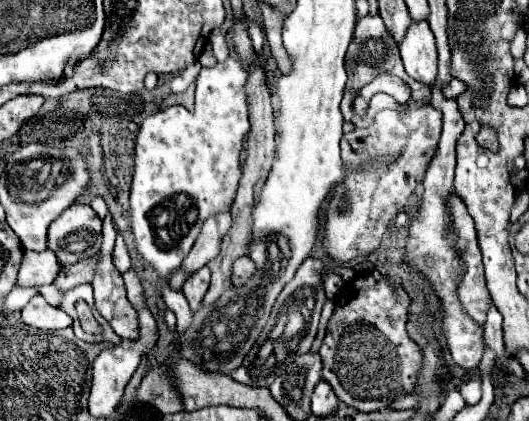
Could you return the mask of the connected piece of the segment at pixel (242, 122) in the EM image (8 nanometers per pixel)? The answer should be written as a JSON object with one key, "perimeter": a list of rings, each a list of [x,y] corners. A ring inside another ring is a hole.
{"perimeter":[[[231,56],[225,62],[217,62],[213,68],[201,68],[201,72],[199,72],[199,76],[195,80],[195,104],[193,104],[193,110],[187,110],[181,104],[167,106],[167,108],[159,110],[157,114],[145,118],[143,124],[141,124],[139,136],[137,136],[137,144],[135,144],[135,172],[133,172],[133,182],[131,182],[131,222],[133,222],[133,234],[135,234],[135,242],[137,242],[139,254],[157,270],[157,274],[163,280],[163,292],[161,294],[163,294],[163,300],[165,300],[167,308],[177,316],[177,334],[181,334],[181,332],[185,332],[189,328],[189,322],[193,320],[193,316],[191,316],[191,310],[189,310],[189,304],[187,304],[183,292],[171,290],[167,286],[167,280],[169,280],[171,272],[175,272],[181,266],[181,260],[185,258],[185,254],[189,254],[193,242],[199,236],[199,230],[201,230],[203,222],[209,216],[215,216],[219,212],[227,212],[231,208],[231,204],[235,202],[235,194],[237,194],[237,186],[239,186],[239,178],[241,178],[241,162],[239,162],[239,158],[241,158],[241,150],[243,150],[243,140],[245,140],[245,136],[249,132],[249,112],[247,112],[247,92],[245,92],[247,78],[249,78],[249,66],[243,60],[237,60],[237,58],[231,58]]]}

